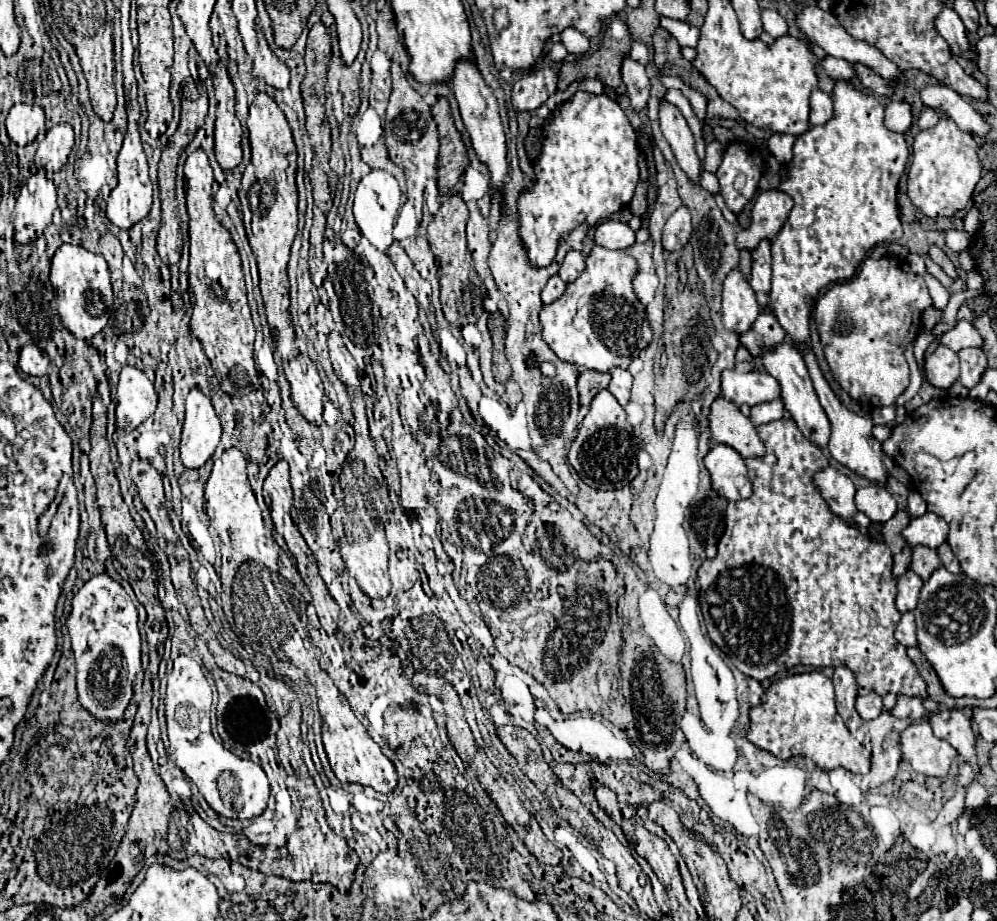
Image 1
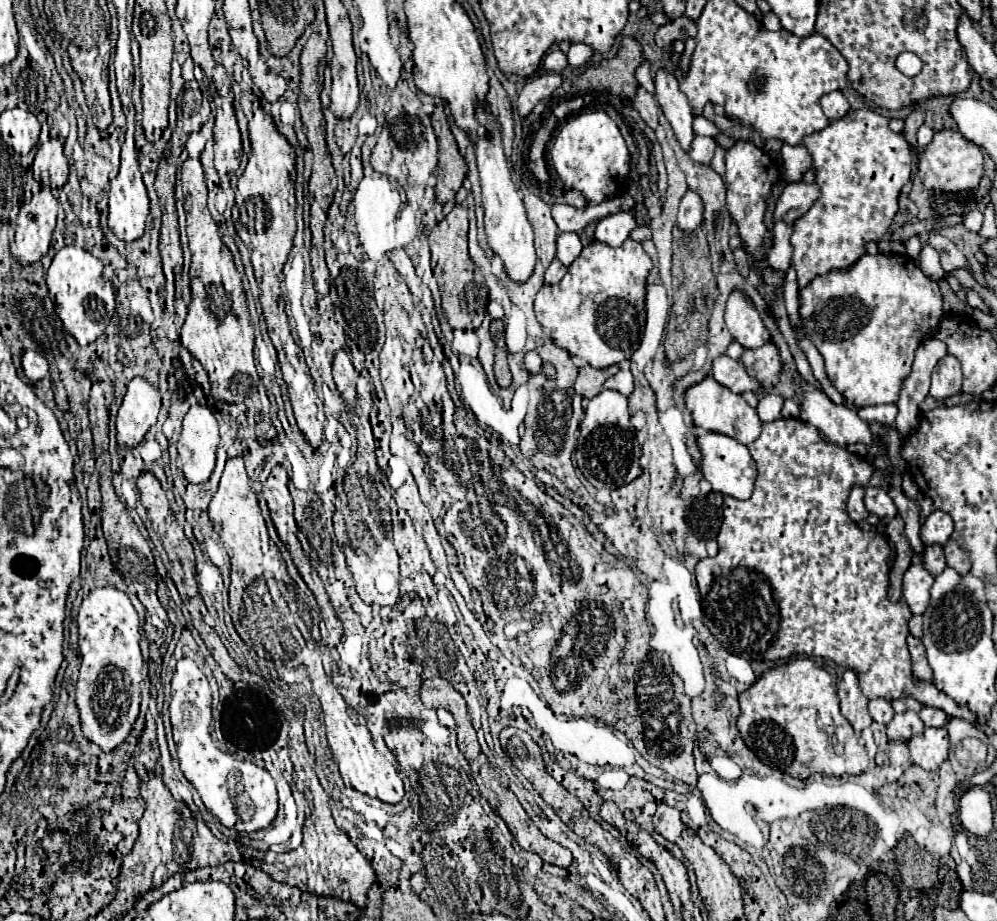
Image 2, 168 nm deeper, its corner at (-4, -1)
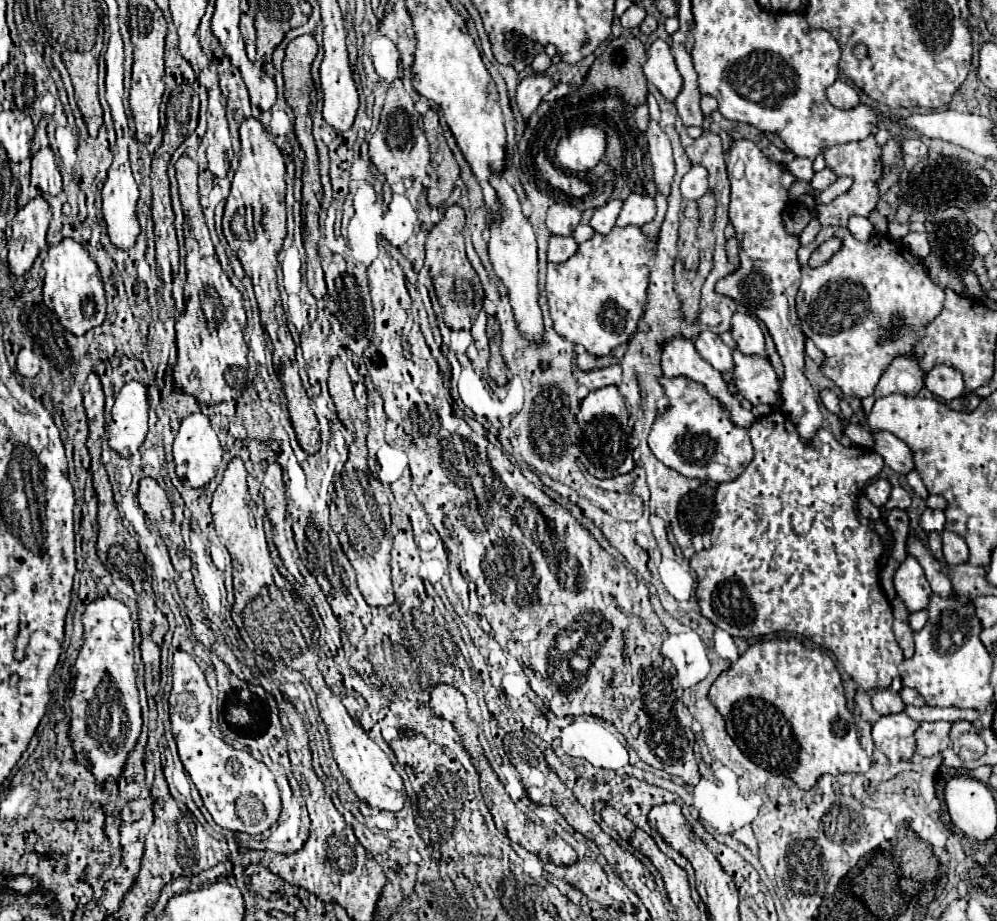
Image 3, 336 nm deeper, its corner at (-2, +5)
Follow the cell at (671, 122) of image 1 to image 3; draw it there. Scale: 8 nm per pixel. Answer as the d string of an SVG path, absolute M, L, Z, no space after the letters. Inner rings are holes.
M655 40L647 54L649 56L643 66L647 82L653 82L665 100L675 102L679 90L683 88L683 78L679 78L679 70L675 66L675 58L669 44L663 40Z

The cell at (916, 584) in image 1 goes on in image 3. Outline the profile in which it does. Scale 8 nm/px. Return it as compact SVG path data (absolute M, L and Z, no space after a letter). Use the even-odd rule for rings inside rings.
M907 556L907 560L899 566L895 574L895 590L897 596L903 598L909 612L927 608L931 586L923 574L921 564L913 556Z

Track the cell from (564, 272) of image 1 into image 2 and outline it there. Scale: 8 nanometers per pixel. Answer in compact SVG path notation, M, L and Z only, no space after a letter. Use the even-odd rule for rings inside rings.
M561 232L557 238L557 258L569 266L581 254L581 242L577 232Z

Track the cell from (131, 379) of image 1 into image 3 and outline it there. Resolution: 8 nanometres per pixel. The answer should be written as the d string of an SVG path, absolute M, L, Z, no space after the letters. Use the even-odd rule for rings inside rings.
M139 380L127 382L113 404L113 420L109 424L109 446L129 458L133 456L145 440L149 402L147 388Z

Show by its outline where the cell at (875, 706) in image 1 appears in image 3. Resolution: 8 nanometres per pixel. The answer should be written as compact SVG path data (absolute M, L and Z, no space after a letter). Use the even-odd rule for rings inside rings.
M877 690L873 694L873 708L879 714L895 714L895 712L903 712L905 704L897 694L893 694L889 690Z

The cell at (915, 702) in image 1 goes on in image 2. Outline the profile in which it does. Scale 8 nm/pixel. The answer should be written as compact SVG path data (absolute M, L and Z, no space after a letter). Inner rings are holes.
M907 710L905 714L895 714L895 718L887 724L887 738L891 742L911 740L913 736L921 734L923 730L925 730L925 726L921 724L921 718L917 716L917 712Z

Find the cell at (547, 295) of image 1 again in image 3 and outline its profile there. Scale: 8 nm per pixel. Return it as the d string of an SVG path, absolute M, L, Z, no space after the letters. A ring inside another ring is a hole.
M551 236L549 240L549 250L547 250L547 262L567 262L577 250L577 242L573 238L563 238L563 236Z

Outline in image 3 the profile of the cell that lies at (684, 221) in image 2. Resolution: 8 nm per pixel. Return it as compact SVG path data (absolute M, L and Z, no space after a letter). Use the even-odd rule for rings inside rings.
M693 166L681 180L681 196L685 200L699 200L707 192L707 170Z

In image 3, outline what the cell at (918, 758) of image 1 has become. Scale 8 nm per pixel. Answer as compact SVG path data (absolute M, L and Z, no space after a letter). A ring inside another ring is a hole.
M921 722L915 732L915 756L925 758L943 752L949 746L951 722Z

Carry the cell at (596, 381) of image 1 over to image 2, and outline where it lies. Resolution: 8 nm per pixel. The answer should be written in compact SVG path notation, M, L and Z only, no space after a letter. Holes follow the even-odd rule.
M585 366L579 370L579 376L575 380L575 392L583 398L593 398L603 390L603 382L613 374L613 368L597 370L593 366Z

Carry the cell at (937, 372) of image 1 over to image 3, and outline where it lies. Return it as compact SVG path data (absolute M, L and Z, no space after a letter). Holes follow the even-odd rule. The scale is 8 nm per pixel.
M933 366L925 376L925 388L947 402L965 392L965 384L959 370L951 366Z

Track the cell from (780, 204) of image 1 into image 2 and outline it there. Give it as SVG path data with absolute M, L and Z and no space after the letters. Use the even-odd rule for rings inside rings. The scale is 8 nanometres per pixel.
M805 182L787 184L775 206L775 220L785 220L787 224L793 224L813 206L813 202L819 196L821 190L817 184L805 184Z

